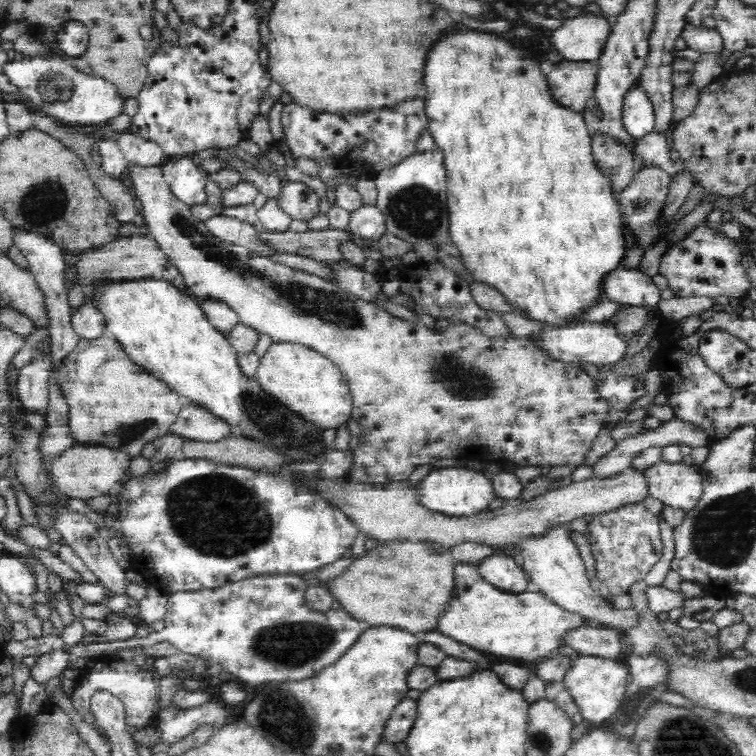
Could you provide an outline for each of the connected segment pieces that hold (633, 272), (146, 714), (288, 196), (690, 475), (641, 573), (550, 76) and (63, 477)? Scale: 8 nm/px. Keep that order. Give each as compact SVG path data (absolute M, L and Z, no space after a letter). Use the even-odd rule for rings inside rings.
M618 267L605 278L606 297L620 305L652 310L662 302L660 288L638 267Z
M106 659L100 661L102 666L98 665L98 670L91 669L90 674L83 672L80 680L75 682L76 688L69 698L71 703L77 712L88 723L92 723L94 720L90 714L90 696L96 692L96 690L107 690L112 694L115 694L125 706L125 714L127 715L127 723L131 733L139 727L146 727L154 722L153 709L156 701L156 683L154 677L148 672L146 666L140 666L134 662L122 663L116 659Z
M283 179L276 194L277 203L294 220L308 221L318 212L316 192L300 181Z
M660 460L645 469L645 473L650 495L662 501L664 507L688 514L699 506L704 496L702 475L695 465Z
M643 503L593 517L589 529L594 541L591 550L596 559L598 581L608 587L609 598L628 593L630 584L643 580L662 557L659 518L652 515Z
M563 59L559 64L554 64L552 70L546 74L547 90L558 105L576 112L581 112L584 108L587 108L585 102L593 97L596 72L596 63Z
M80 444L65 450L52 465L54 480L59 484L60 490L72 498L82 500L92 499L96 496L108 495L112 488L129 477L130 456L125 450L118 450L112 446Z

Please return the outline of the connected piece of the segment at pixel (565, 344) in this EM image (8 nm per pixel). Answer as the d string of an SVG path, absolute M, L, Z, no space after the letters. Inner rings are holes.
M606 319L601 322L580 321L575 325L568 325L562 328L550 328L543 326L543 334L539 337L536 345L540 345L546 351L549 350L552 356L563 360L564 362L602 364L602 362L620 362L628 350L628 342L634 336L629 336L619 330L612 322L612 319Z

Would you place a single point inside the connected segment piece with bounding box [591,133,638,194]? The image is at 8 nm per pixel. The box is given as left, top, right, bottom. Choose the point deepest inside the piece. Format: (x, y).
(614, 160)

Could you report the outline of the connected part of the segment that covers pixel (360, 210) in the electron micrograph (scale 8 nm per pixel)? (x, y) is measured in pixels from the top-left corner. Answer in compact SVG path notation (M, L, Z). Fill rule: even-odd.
M362 202L356 210L349 211L347 229L367 244L372 243L387 231L385 216L376 204Z

